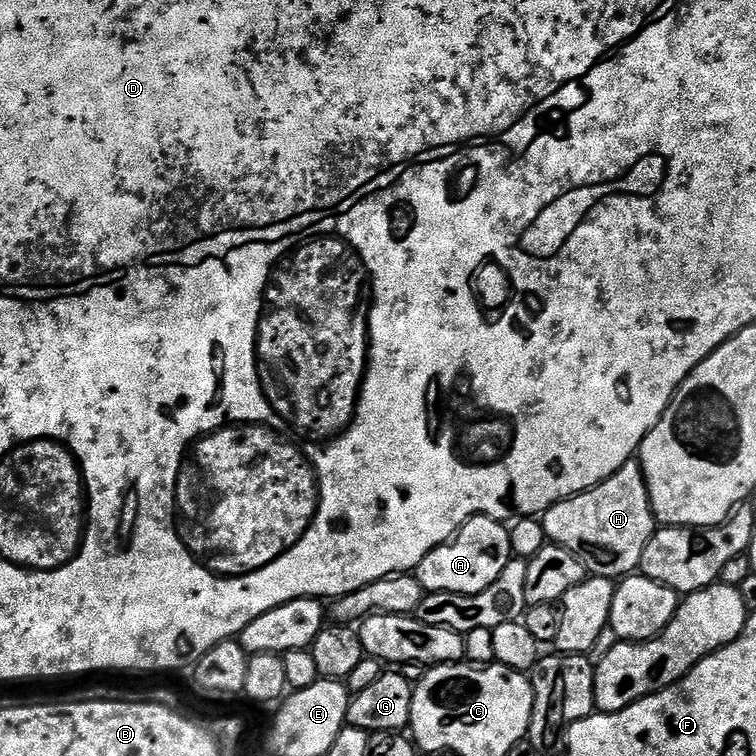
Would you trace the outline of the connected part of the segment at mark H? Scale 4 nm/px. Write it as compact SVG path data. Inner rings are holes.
M636 462L622 466L622 470L618 470L606 482L550 506L542 514L542 523L549 541L575 554L583 562L585 573L604 576L611 581L627 578L639 569L642 550L646 550L646 542L650 542L658 527L656 515L650 506L644 475Z

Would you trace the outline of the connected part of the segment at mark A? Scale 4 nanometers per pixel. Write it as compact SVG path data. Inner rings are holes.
M473 516L451 540L430 550L430 554L426 554L414 570L414 575L425 592L478 594L478 590L486 590L486 586L490 586L494 578L506 570L511 559L513 554L508 528L489 516Z

